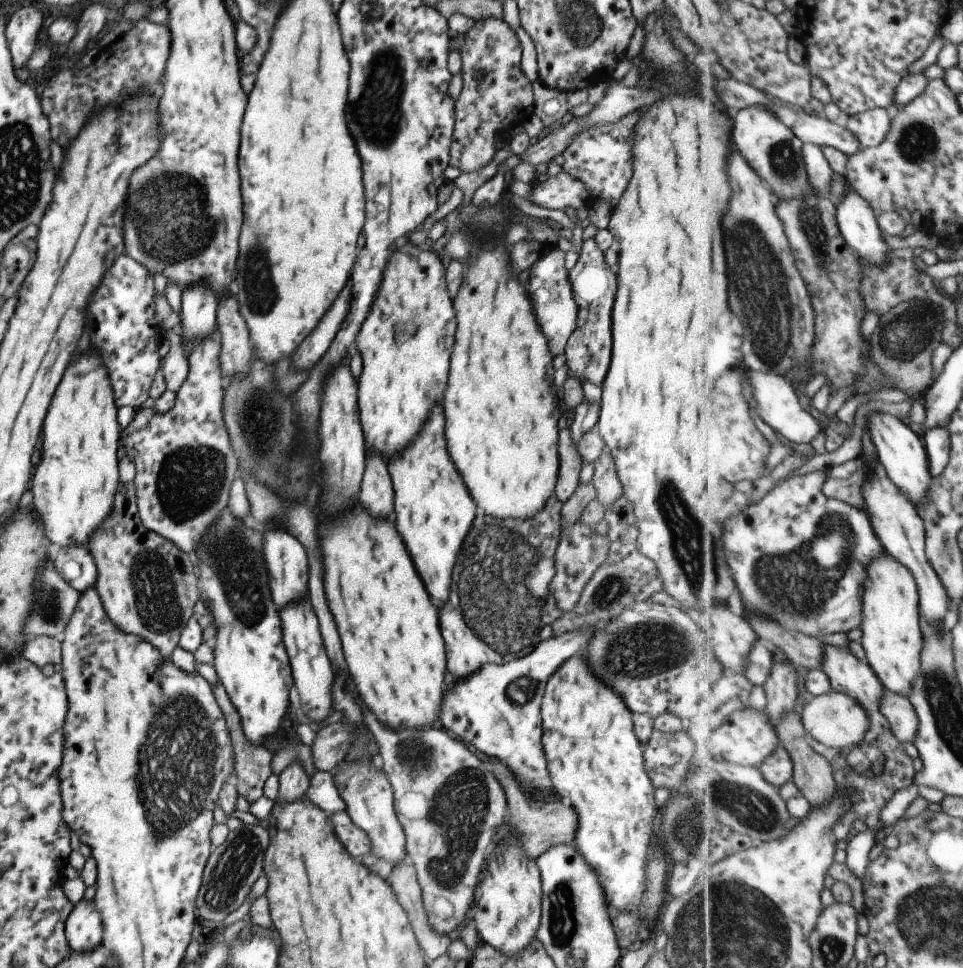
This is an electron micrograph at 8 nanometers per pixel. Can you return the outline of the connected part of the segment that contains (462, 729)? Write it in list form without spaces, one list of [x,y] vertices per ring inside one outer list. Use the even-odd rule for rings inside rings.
[[[580,629],[577,631],[568,631],[541,640],[532,652],[512,659],[502,664],[486,664],[482,665],[479,671],[472,673],[469,677],[455,680],[453,690],[443,692],[443,702],[439,708],[438,725],[447,732],[452,732],[454,736],[467,743],[473,750],[483,757],[498,758],[512,772],[518,784],[522,786],[522,790],[526,788],[526,796],[538,794],[540,802],[544,804],[548,800],[548,789],[546,786],[539,785],[536,780],[544,780],[548,778],[549,770],[548,761],[542,744],[543,720],[541,717],[541,702],[545,693],[548,679],[559,669],[559,666],[574,656],[576,652],[586,652],[590,640],[593,639],[594,629]]]

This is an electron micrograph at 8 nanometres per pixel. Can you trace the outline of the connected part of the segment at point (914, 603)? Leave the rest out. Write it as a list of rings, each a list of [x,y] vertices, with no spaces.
[[[881,554],[871,562],[863,596],[863,648],[867,660],[887,689],[907,697],[922,677],[925,647],[919,582],[915,574],[893,554]]]

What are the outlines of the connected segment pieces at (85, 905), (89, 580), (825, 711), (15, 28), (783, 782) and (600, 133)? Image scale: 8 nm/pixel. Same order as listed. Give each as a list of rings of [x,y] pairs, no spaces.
[[[81,899],[65,922],[65,935],[72,951],[90,950],[102,942],[102,918],[94,902]]]
[[[70,544],[53,549],[52,556],[56,572],[79,593],[89,586],[95,586],[97,566],[86,545]]]
[[[833,690],[825,695],[811,697],[802,715],[807,731],[819,742],[834,748],[856,747],[871,729],[868,709],[846,692]]]
[[[24,6],[11,15],[5,28],[13,67],[23,76],[22,68],[28,64],[30,56],[38,46],[38,36],[44,24],[44,16],[34,6]]]
[[[784,744],[761,766],[761,771],[776,788],[790,792],[791,783],[794,783],[795,762]]]
[[[634,111],[618,122],[590,127],[582,131],[563,152],[563,171],[580,179],[588,189],[588,203],[594,204],[601,199],[610,200],[612,208],[619,203],[620,197],[630,182],[633,173],[633,130],[640,118],[640,112]]]

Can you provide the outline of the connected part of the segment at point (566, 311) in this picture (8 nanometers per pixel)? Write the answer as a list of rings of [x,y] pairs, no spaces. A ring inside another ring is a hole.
[[[557,246],[545,248],[541,257],[532,266],[532,276],[530,278],[531,300],[535,303],[535,313],[539,325],[548,339],[548,344],[553,354],[553,358],[564,353],[568,339],[577,327],[578,309],[576,304],[569,273],[564,267],[564,252]]]

